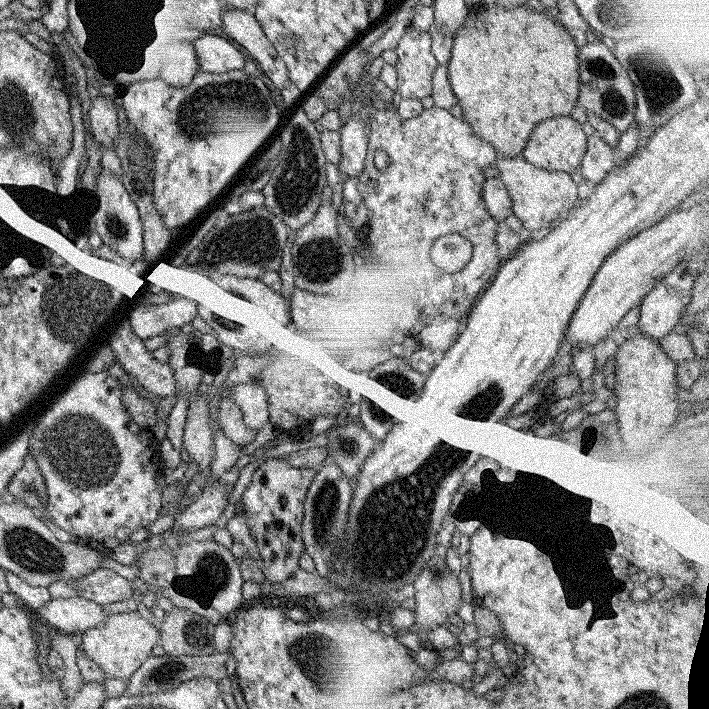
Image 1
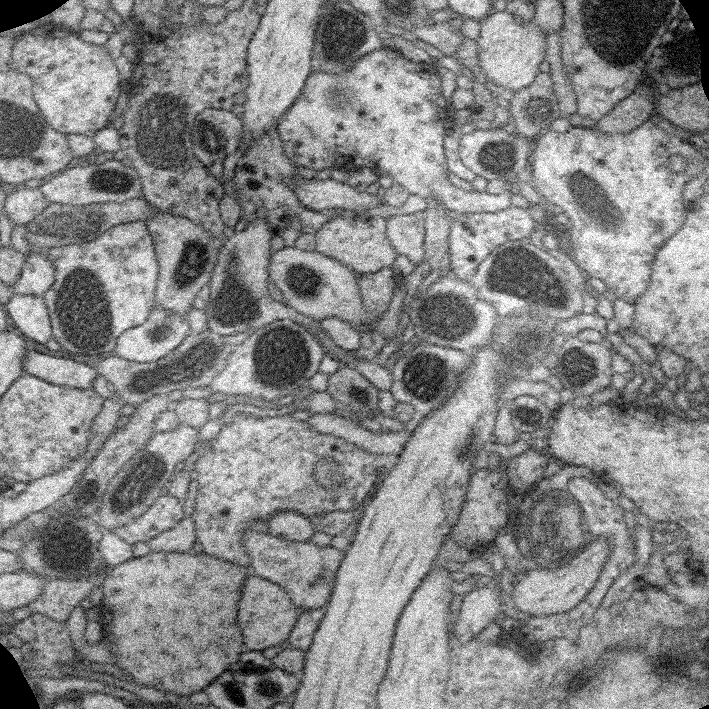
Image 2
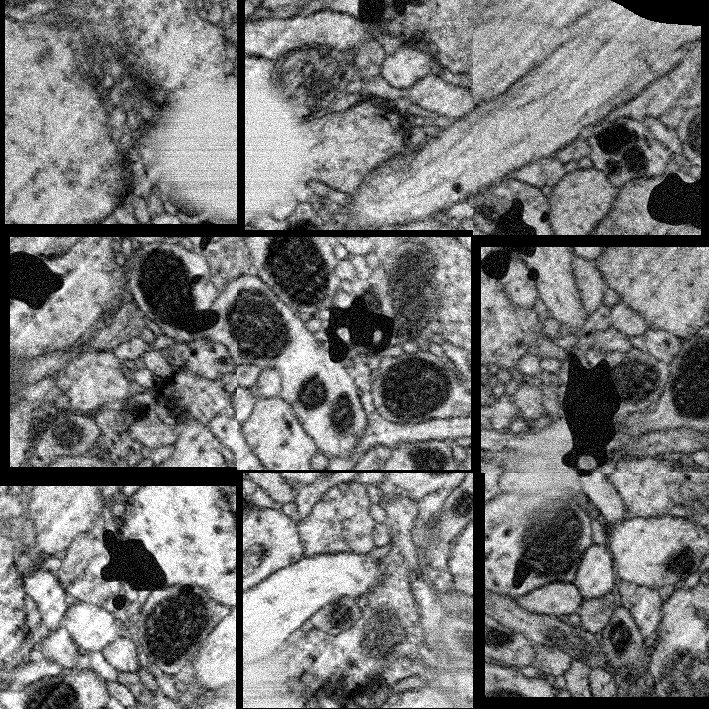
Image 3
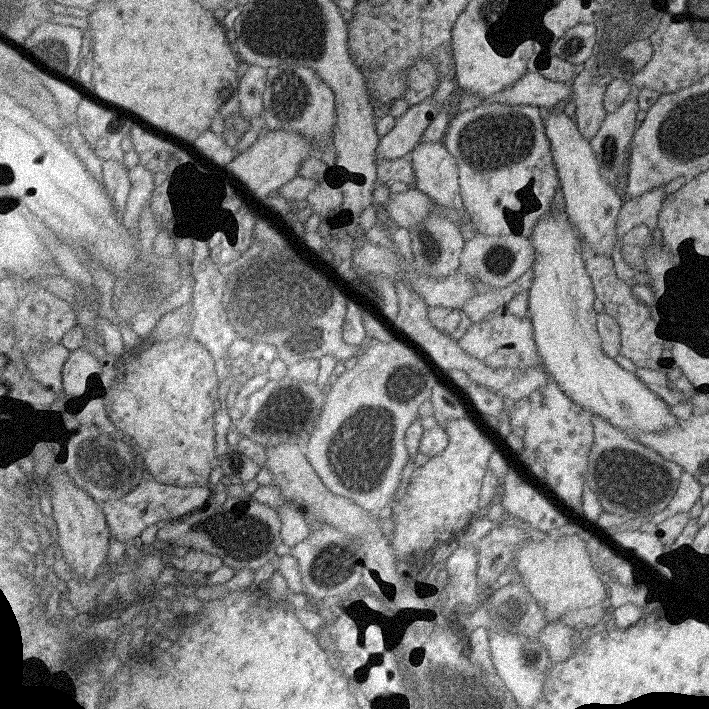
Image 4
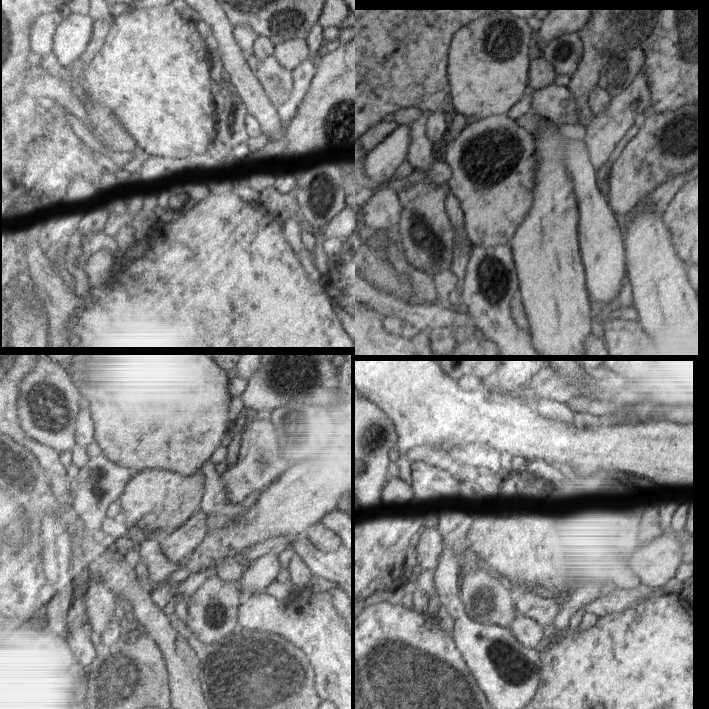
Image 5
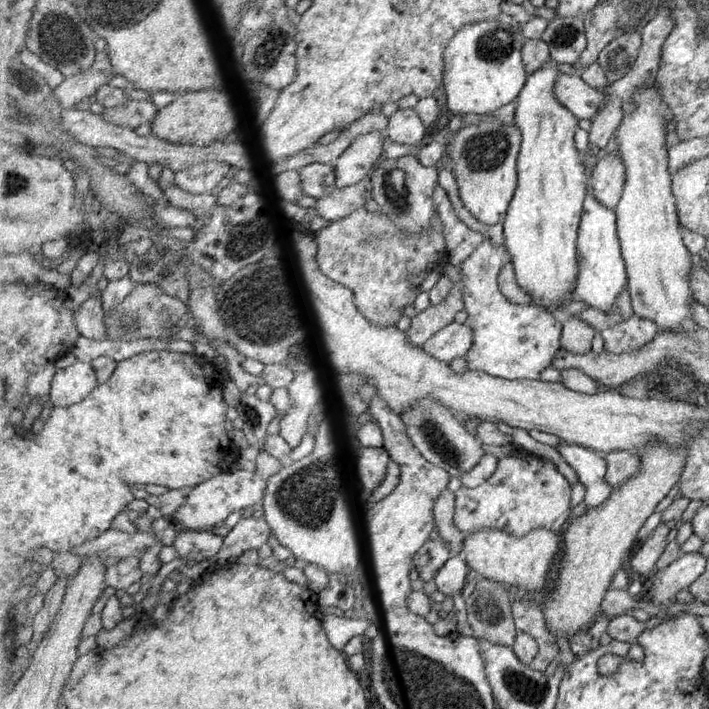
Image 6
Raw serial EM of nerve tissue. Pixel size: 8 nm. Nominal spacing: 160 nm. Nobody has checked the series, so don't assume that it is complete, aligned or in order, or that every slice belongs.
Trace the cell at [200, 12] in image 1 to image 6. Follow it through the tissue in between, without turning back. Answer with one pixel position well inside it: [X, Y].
[576, 1]

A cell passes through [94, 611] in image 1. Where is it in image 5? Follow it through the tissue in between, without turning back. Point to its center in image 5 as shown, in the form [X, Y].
[655, 563]

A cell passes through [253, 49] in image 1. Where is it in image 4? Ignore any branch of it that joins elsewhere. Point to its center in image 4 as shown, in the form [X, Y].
[405, 134]

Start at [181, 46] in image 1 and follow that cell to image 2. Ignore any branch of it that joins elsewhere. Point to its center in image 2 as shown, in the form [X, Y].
[37, 277]

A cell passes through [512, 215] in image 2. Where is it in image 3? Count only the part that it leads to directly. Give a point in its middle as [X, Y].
[209, 358]

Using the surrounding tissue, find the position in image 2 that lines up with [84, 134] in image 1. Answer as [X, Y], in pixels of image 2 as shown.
[43, 179]

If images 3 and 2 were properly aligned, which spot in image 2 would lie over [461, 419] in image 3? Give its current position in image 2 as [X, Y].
[225, 367]

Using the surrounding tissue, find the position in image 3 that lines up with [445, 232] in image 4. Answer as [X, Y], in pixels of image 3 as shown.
[466, 478]

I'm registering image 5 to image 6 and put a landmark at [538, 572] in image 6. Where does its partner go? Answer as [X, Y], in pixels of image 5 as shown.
[531, 545]

